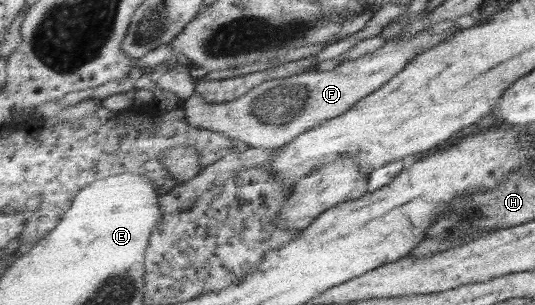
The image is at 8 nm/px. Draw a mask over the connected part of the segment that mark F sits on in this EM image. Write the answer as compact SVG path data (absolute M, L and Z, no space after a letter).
M455 19L437 22L421 31L411 40L387 40L380 48L355 59L345 60L329 71L311 70L283 79L265 81L229 103L207 103L199 92L194 92L186 101L184 109L187 121L198 128L218 131L243 140L251 148L276 149L291 143L291 140L313 128L349 111L357 102L375 93L403 71L407 63L439 42L450 41L461 32Z

